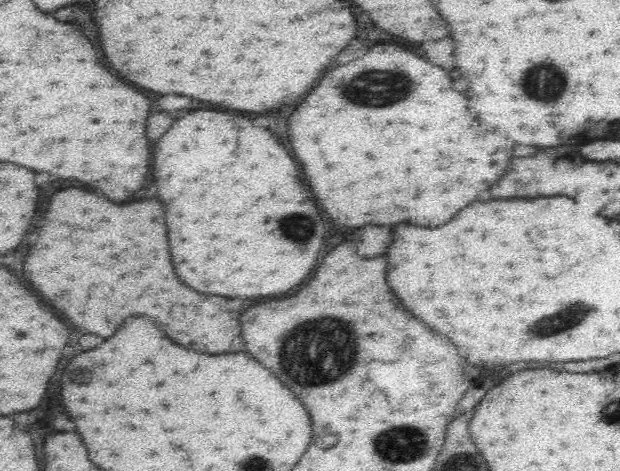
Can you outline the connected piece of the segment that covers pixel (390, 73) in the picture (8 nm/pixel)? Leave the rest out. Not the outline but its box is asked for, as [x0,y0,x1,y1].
[288,44,506,228]

